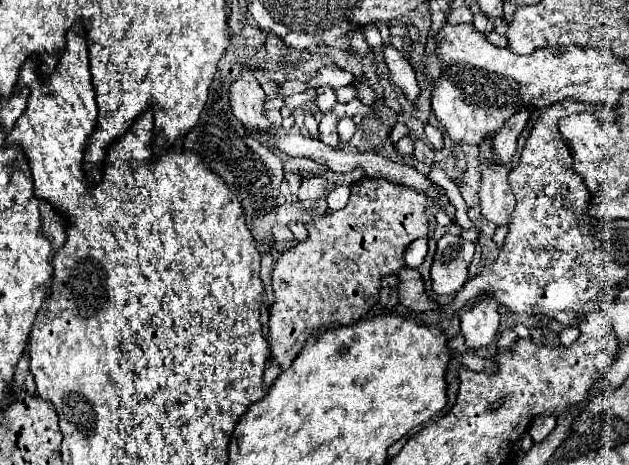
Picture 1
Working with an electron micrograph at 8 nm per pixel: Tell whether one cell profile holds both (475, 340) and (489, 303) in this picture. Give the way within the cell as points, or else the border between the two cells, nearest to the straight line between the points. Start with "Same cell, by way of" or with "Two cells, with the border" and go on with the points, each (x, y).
Same cell, by way of (484, 337)

